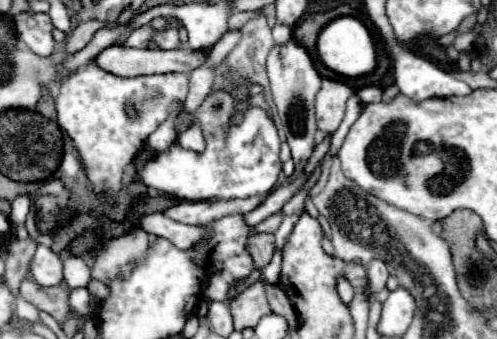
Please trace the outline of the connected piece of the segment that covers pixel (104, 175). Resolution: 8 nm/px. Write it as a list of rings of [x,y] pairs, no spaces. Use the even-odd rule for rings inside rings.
[[[94,60],[62,82],[60,94],[56,98],[58,124],[72,138],[96,196],[112,200],[120,192],[124,168],[144,148],[152,130],[156,130],[170,116],[170,106],[174,102],[180,102],[176,128],[182,126],[186,94],[186,74],[166,73],[123,78],[102,70]],[[128,104],[134,104],[140,110],[136,120],[126,116]]]

